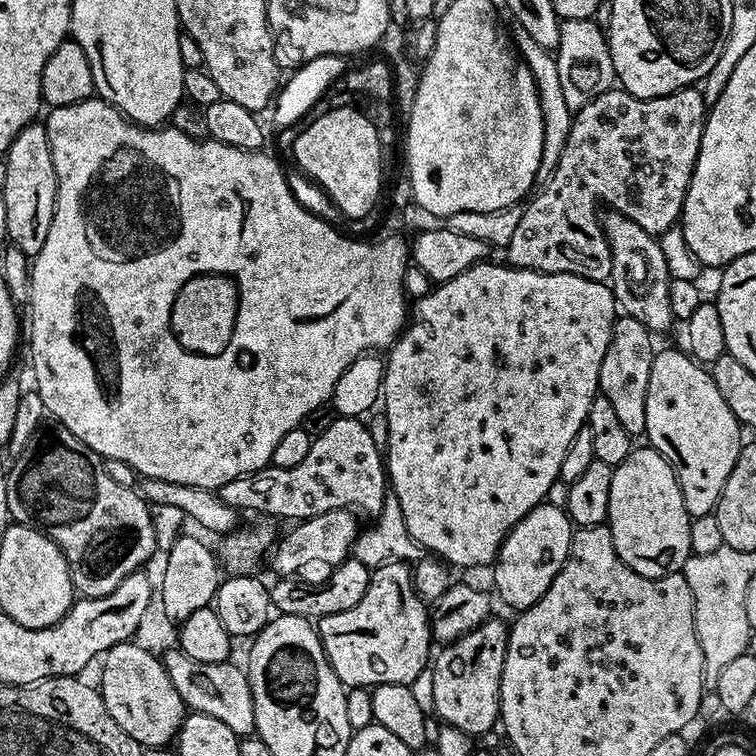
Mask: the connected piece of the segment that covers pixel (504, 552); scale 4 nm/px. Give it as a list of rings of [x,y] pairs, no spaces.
[[[542,503],[522,522],[518,522],[510,530],[510,534],[502,542],[500,553],[491,569],[492,580],[496,583],[496,592],[515,610],[523,610],[534,606],[546,590],[550,590],[550,582],[562,570],[566,558],[570,554],[574,525],[568,519],[565,509],[550,503]]]

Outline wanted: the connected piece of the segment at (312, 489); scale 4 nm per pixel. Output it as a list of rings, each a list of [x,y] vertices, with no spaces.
[[[337,416],[334,422],[330,422],[330,427],[327,428],[322,435],[313,439],[310,450],[306,453],[306,458],[302,462],[298,462],[298,466],[290,466],[289,468],[273,468],[269,466],[262,470],[258,470],[257,472],[242,474],[238,478],[234,478],[234,482],[226,482],[226,486],[222,486],[218,490],[218,495],[222,502],[226,502],[226,506],[235,508],[237,513],[244,514],[244,512],[256,512],[252,514],[259,514],[264,518],[275,518],[277,521],[288,520],[287,522],[299,522],[302,520],[309,520],[311,516],[326,514],[326,510],[338,510],[339,508],[355,510],[360,514],[365,512],[365,514],[368,515],[368,518],[375,518],[382,510],[386,495],[386,460],[382,455],[381,448],[374,442],[374,438],[370,438],[370,430],[363,419],[355,416]]]

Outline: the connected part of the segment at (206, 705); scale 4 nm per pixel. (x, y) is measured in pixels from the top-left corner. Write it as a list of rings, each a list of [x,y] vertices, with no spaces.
[[[176,646],[163,653],[162,659],[164,669],[170,674],[170,682],[174,682],[174,690],[178,690],[185,709],[218,718],[230,726],[230,730],[239,738],[247,738],[255,733],[254,698],[248,673],[241,665],[239,668],[233,662],[198,662],[198,658],[190,658]]]

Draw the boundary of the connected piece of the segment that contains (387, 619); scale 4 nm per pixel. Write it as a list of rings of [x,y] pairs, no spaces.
[[[404,562],[383,564],[381,568],[371,569],[366,594],[362,594],[362,598],[355,606],[350,606],[350,610],[342,610],[342,614],[319,617],[316,633],[320,635],[322,650],[326,650],[326,658],[334,674],[338,674],[345,689],[371,689],[378,684],[410,686],[414,678],[429,667],[430,653],[434,648],[429,605],[416,592],[409,565]]]

